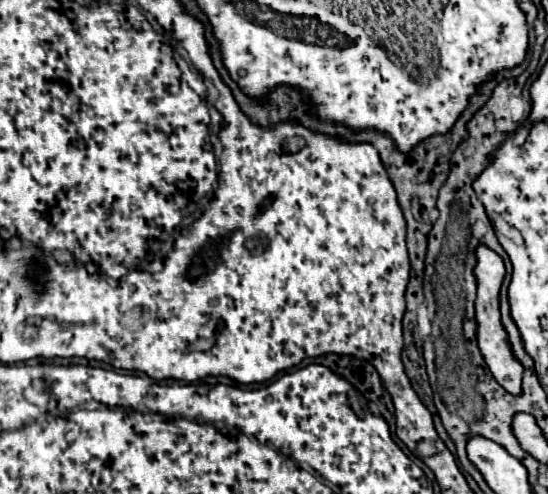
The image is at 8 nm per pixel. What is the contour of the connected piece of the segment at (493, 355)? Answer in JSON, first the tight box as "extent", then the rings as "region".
{"extent":[475,245,523,395],"region":[[[479,245],[479,249],[475,249],[475,279],[477,279],[477,299],[475,299],[475,319],[477,319],[477,343],[479,349],[483,353],[483,359],[489,367],[489,371],[493,373],[493,377],[497,379],[497,383],[507,389],[513,395],[521,393],[521,375],[523,375],[523,367],[513,359],[511,355],[511,347],[507,343],[507,333],[501,327],[501,315],[499,315],[499,289],[505,277],[505,265],[503,259],[491,251],[485,245]]]}

